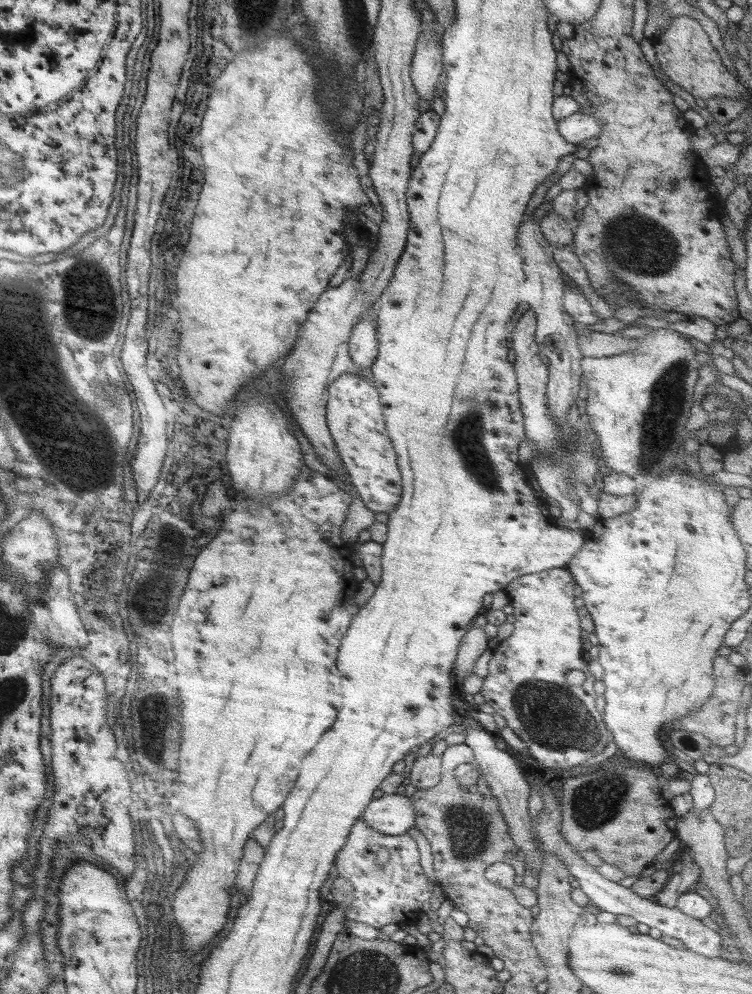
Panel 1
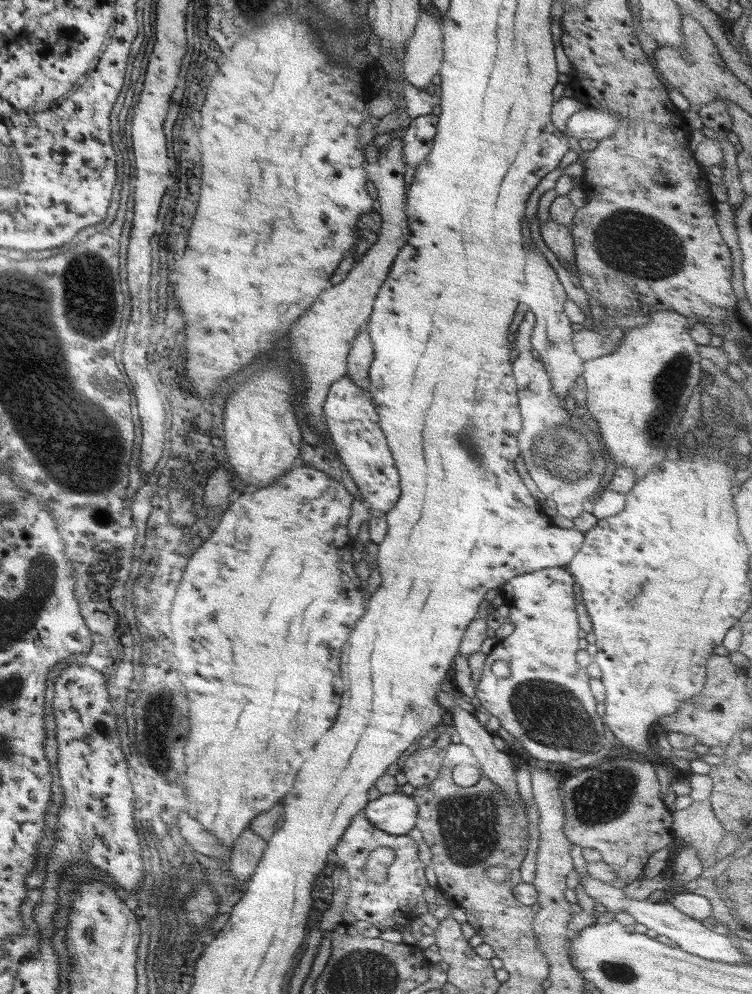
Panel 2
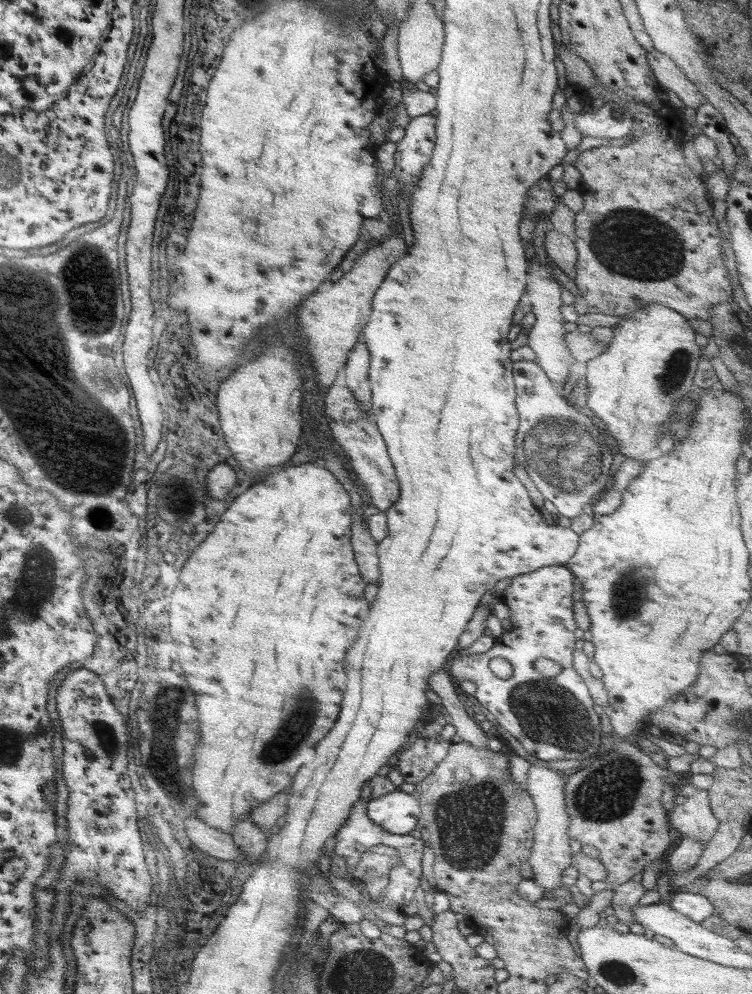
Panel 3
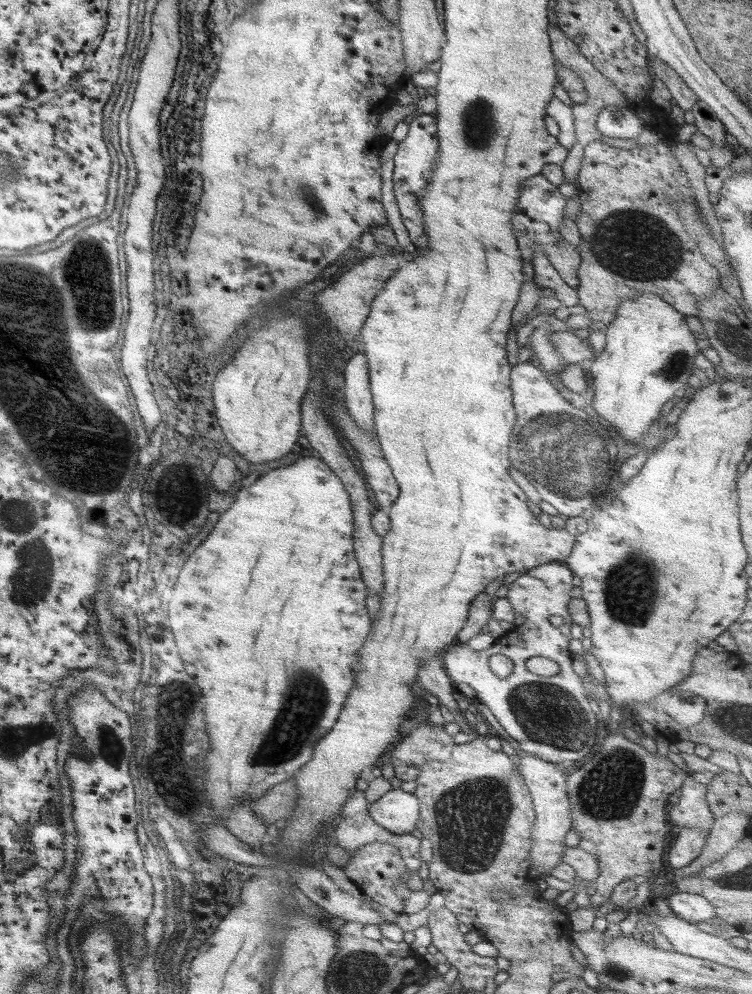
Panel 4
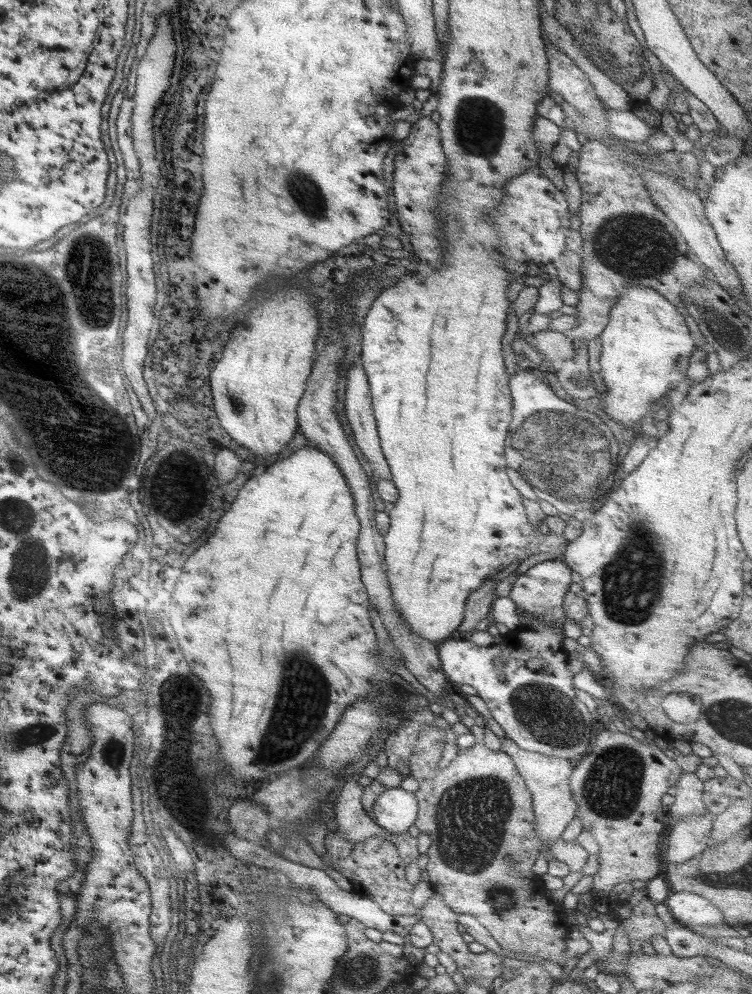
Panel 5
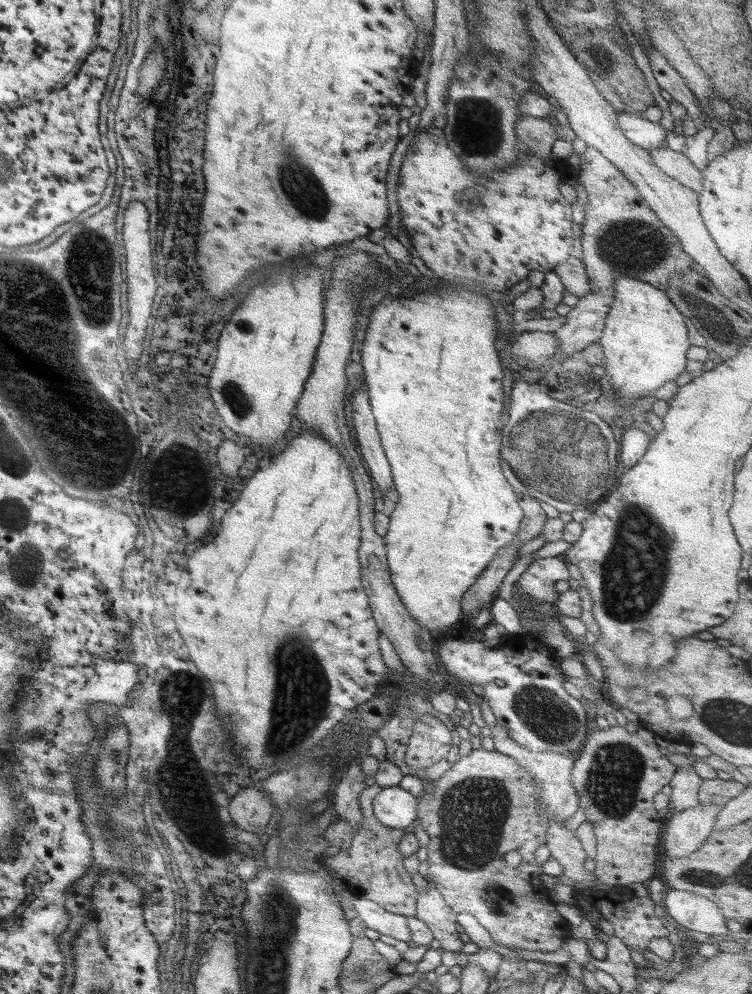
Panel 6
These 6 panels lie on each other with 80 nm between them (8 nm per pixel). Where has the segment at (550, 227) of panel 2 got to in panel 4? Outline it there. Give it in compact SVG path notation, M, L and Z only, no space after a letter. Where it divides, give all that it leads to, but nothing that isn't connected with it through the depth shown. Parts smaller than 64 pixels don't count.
M561 239L551 247L549 252L546 252L546 256L561 280L568 287L575 289L577 286L577 268L580 264L580 256L576 248Z

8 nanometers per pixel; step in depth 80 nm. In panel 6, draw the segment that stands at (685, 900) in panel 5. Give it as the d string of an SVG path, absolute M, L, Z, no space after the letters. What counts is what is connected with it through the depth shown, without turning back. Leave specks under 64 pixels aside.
M667 888L662 908L675 924L687 930L708 935L723 934L725 939L729 936L721 911L713 901L705 897Z

